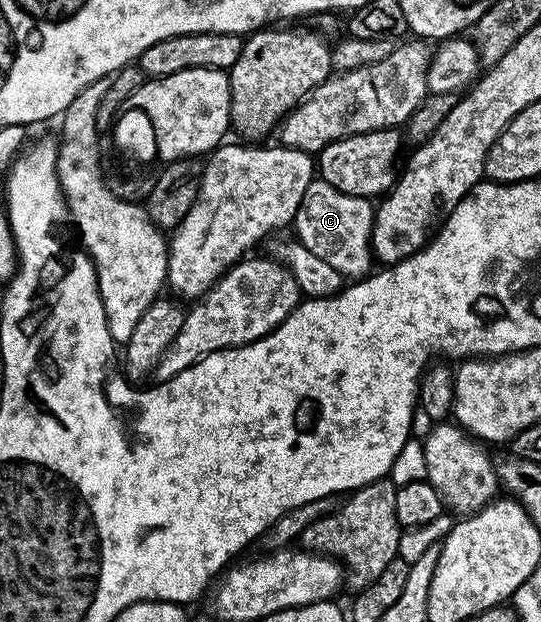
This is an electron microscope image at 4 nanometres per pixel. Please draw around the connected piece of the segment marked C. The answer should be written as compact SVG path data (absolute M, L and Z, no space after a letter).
M312 180L293 223L294 237L313 256L325 260L347 280L362 280L372 273L371 233L375 227L376 207L366 198L337 192L328 182Z

